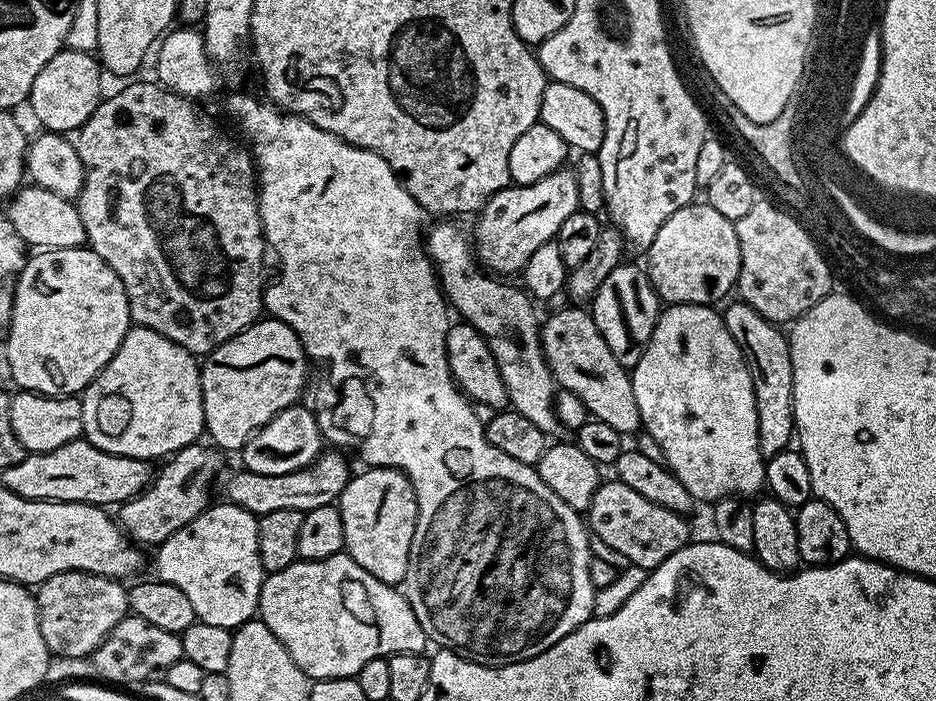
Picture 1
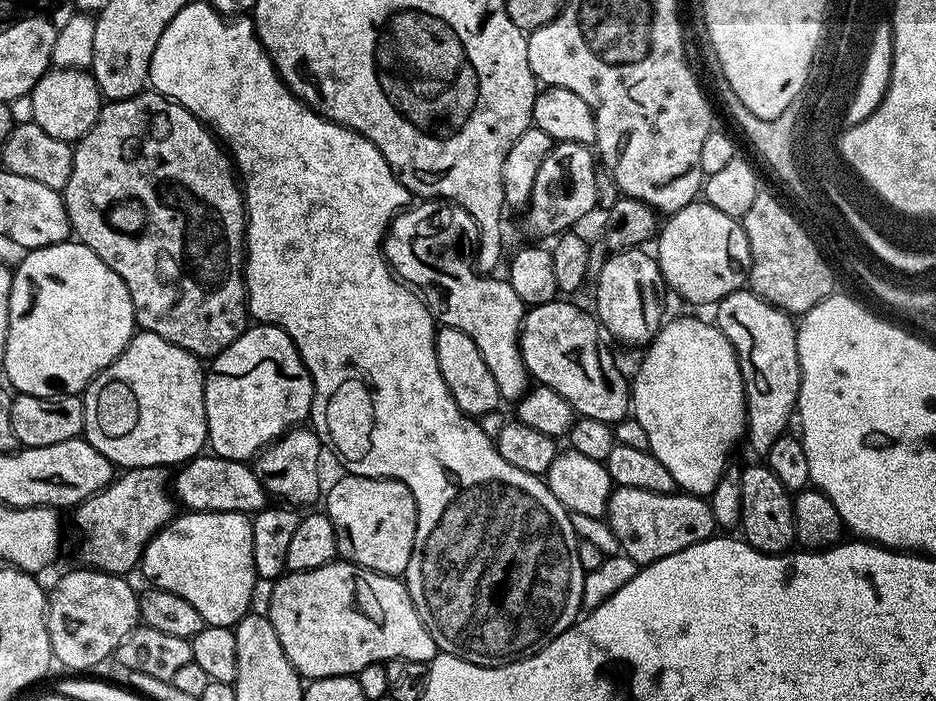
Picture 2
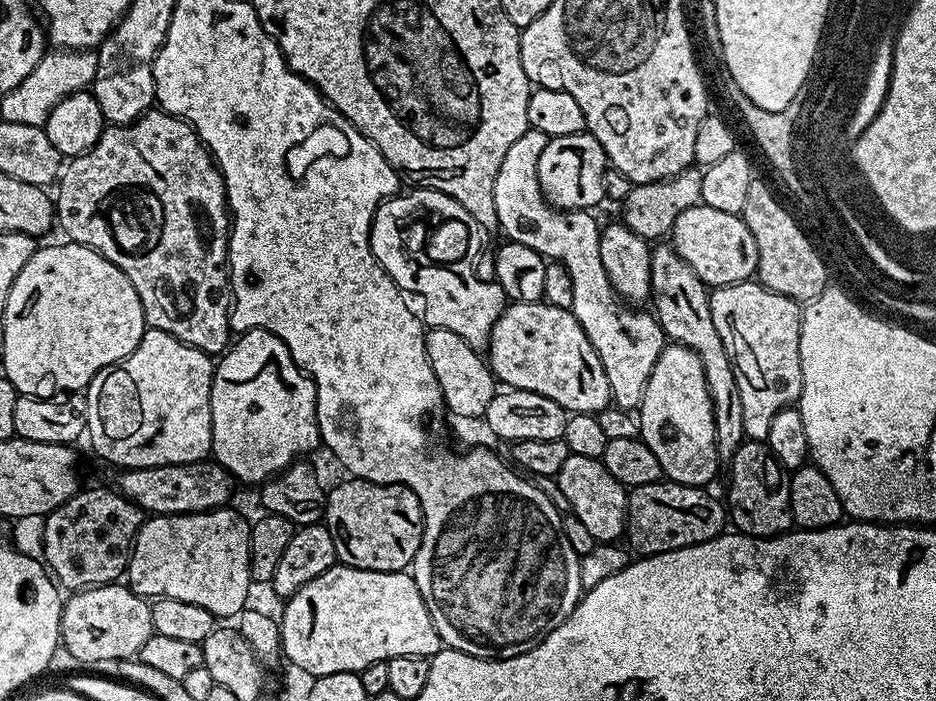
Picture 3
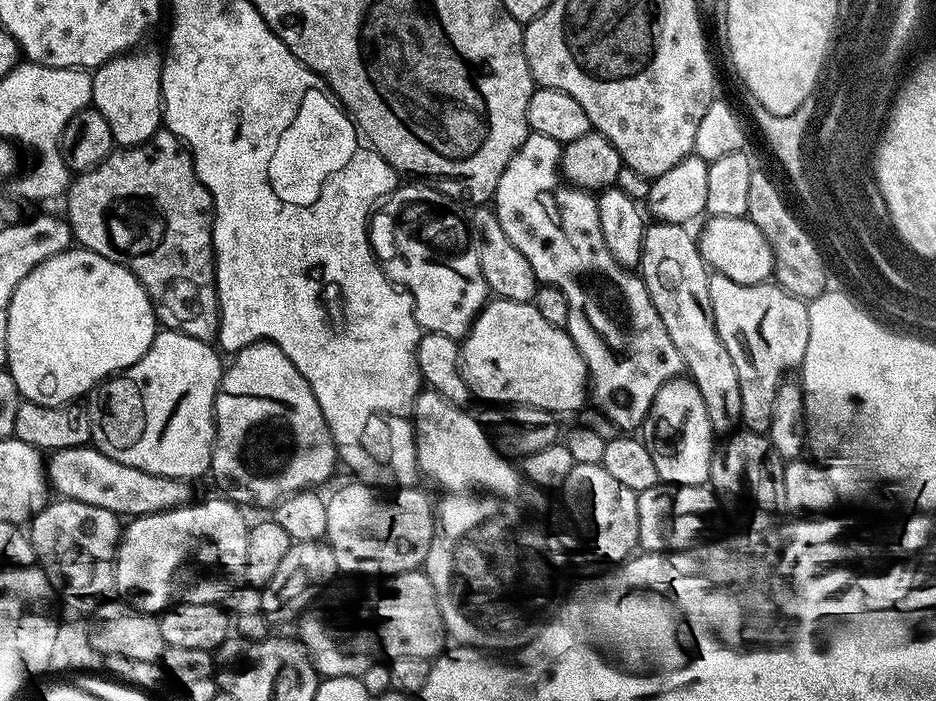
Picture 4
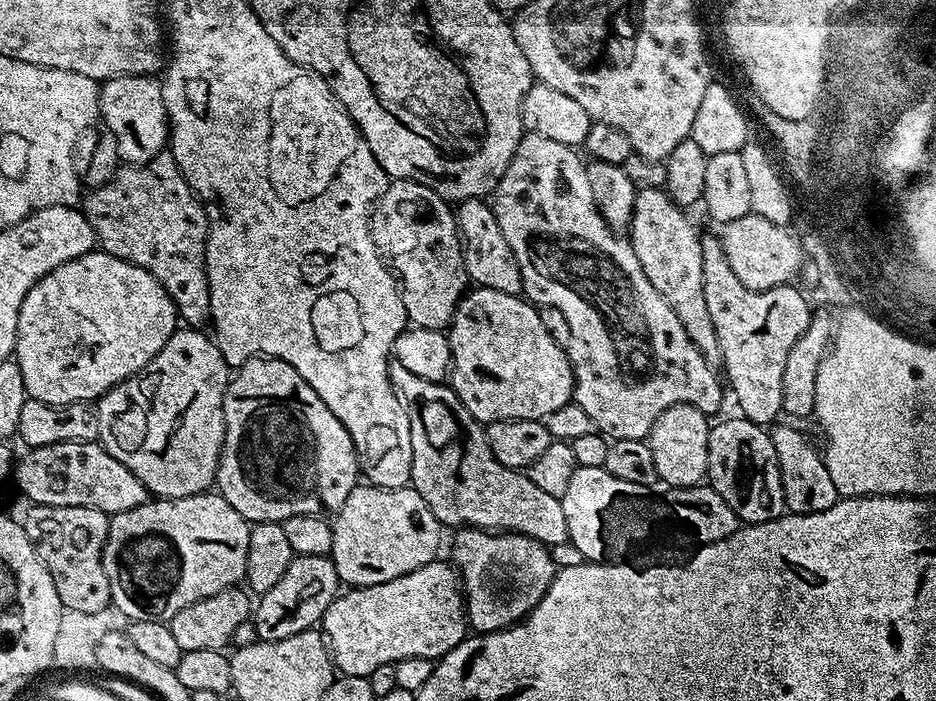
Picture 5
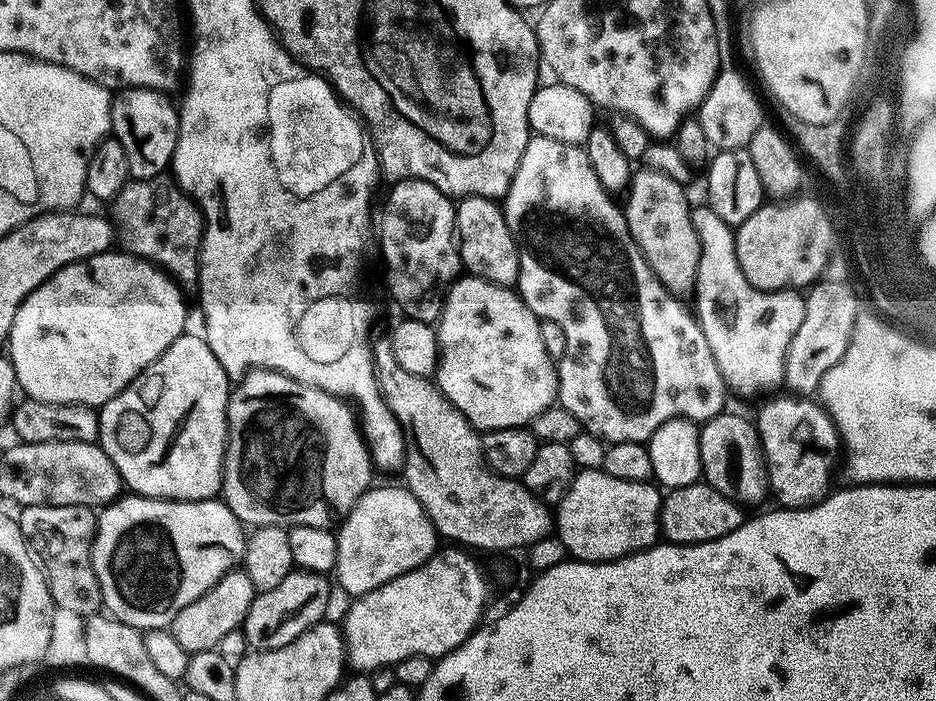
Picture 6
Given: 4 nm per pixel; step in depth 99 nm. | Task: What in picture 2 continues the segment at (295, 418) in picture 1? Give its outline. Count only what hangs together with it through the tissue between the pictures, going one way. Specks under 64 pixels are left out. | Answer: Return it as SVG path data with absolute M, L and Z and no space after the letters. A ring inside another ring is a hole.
M296 426L284 433L283 436L272 441L267 448L263 449L255 457L254 471L256 476L262 482L264 491L273 497L281 496L281 501L287 502L292 506L301 506L300 504L312 504L316 499L321 499L322 488L320 492L320 444L321 437L317 436L315 431L308 426Z

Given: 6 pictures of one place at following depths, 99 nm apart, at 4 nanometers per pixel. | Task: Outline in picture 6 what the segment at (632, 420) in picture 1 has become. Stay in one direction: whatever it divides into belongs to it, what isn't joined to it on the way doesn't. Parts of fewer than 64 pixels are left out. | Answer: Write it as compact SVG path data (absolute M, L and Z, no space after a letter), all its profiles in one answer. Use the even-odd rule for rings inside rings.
M461 275L443 297L435 329L439 355L434 384L481 433L531 425L542 410L557 403L557 365L546 354L546 346L542 346L540 320L511 287L483 280L480 276Z

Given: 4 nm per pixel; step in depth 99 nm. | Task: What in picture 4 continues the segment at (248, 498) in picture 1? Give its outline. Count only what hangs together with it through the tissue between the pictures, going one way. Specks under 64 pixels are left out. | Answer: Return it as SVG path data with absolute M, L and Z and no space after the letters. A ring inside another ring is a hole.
M95 446L55 449L47 457L46 471L51 491L57 497L86 502L90 506L102 506L102 510L110 510L121 518L169 512L172 508L183 508L194 500L193 485L189 481L150 474L146 470L114 462L114 458Z

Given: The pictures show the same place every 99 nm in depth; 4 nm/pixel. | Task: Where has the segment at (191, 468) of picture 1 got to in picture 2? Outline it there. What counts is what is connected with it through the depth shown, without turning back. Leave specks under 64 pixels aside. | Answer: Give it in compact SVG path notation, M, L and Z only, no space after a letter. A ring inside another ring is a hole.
M163 467L130 468L117 475L100 492L76 505L74 515L84 535L84 556L93 569L124 576L139 565L140 557L158 533L177 515L178 504L173 493L164 485Z

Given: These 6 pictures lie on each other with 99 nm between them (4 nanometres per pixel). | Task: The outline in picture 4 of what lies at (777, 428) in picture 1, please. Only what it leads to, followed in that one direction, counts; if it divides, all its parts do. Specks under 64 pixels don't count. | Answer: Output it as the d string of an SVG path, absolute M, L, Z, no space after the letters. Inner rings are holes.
M719 274L709 275L710 306L718 330L718 338L730 350L734 358L734 370L738 370L738 386L742 386L742 424L747 431L767 433L770 414L774 414L774 394L778 394L780 381L788 372L799 369L804 362L806 342L810 342L810 318L808 305L797 296L792 296L785 288L775 282L762 284L739 284Z

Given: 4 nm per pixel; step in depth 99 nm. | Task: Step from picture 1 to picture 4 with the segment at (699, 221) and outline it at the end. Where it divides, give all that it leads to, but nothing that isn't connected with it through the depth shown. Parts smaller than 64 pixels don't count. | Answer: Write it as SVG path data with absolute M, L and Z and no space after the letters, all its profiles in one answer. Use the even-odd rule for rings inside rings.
M708 216L700 226L700 232L698 231L700 253L704 263L713 273L730 278L730 282L739 284L762 284L773 275L770 246L762 230L758 230L758 226L754 226L754 222L747 216L738 218Z

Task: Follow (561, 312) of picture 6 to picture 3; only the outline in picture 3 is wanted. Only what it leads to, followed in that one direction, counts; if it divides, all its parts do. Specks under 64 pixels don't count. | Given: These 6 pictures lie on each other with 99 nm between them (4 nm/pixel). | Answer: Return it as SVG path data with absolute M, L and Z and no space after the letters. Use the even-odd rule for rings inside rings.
M529 128L518 142L514 142L514 146L510 146L510 150L506 150L498 178L494 178L494 206L500 223L499 231L505 232L511 243L530 246L530 250L538 255L564 265L574 286L572 313L586 330L586 338L590 338L598 358L602 358L612 391L612 404L625 410L636 410L644 397L654 364L662 354L666 337L651 311L640 312L644 310L629 306L616 295L606 274L606 266L602 266L601 225L568 224L569 213L545 202L536 177L536 160L542 158L542 150L546 150L549 139L542 130Z

